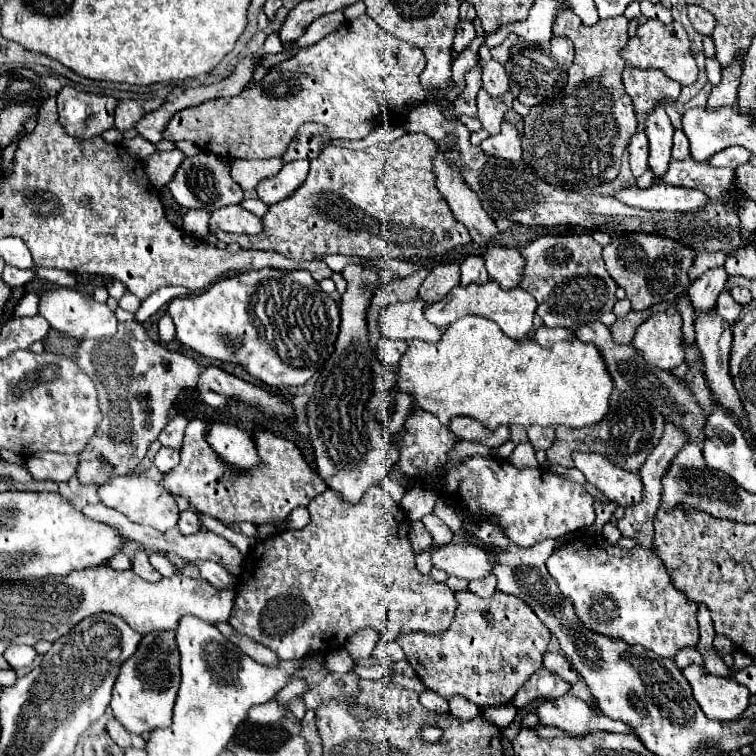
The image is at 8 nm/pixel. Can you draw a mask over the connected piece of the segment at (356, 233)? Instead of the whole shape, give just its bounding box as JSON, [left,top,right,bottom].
[213,133,469,261]

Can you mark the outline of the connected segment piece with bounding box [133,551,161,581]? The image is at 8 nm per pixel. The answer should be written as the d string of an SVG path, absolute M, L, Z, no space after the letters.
M137 551L135 559L133 559L133 571L135 571L141 579L145 579L145 581L159 581L159 579L161 579L161 575L149 565L147 553L143 553L143 551Z

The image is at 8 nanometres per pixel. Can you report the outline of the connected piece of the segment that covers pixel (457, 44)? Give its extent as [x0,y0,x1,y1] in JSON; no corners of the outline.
[453,21,475,53]

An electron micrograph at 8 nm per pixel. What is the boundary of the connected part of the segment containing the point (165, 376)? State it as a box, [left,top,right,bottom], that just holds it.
[75,319,201,485]

